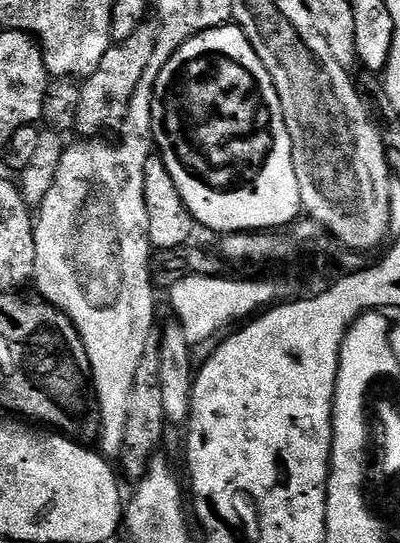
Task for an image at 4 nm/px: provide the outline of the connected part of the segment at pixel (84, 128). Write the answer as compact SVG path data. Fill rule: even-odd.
M152 21L143 23L138 33L134 33L134 37L121 43L113 43L106 57L102 57L102 65L98 65L95 73L83 80L80 89L82 102L78 104L78 121L76 122L76 131L84 134L81 136L103 136L105 134L103 131L112 131L116 126L119 128L125 122L123 119L129 118L132 98L140 88L142 73L146 73L146 65L150 65L150 57L154 57L157 38L157 24Z

